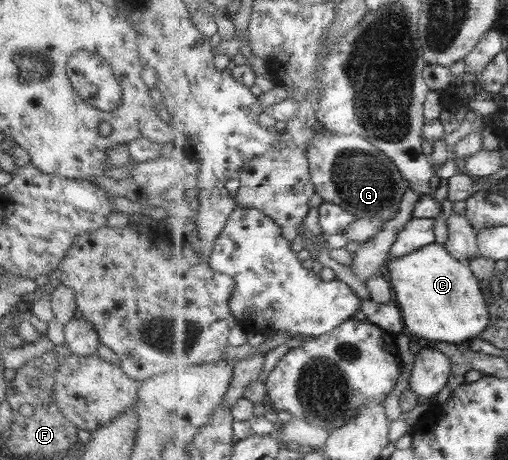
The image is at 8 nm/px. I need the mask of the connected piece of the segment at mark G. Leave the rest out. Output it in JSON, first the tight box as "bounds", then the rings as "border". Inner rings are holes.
{"bounds":[308,130,410,219],"border":[[[325,130],[318,132],[308,150],[310,175],[316,193],[323,202],[345,207],[356,219],[392,219],[401,209],[401,203],[410,181],[402,175],[397,164],[370,140],[358,135],[342,135]]]}

